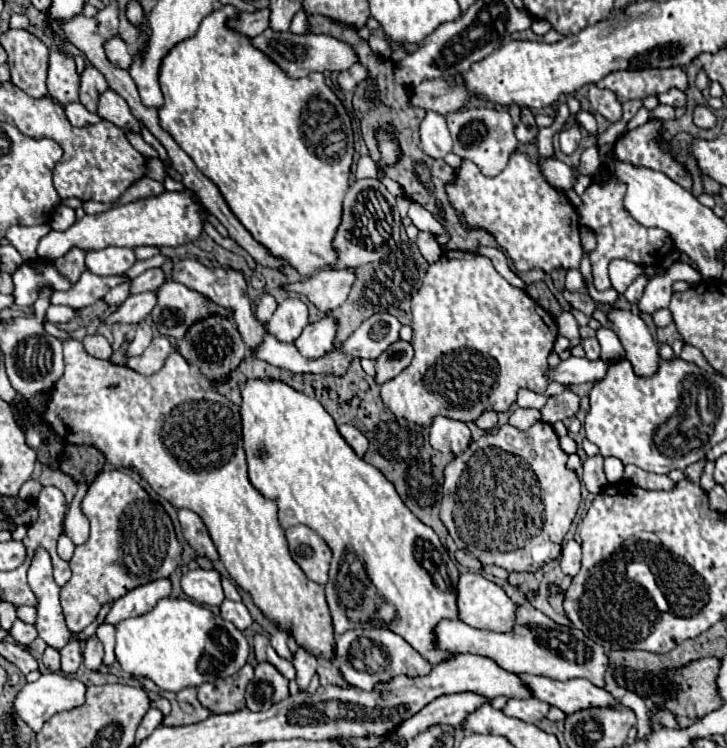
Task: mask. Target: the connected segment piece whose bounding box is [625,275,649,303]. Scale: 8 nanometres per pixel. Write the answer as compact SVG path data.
M639 275L631 285L629 285L629 289L625 291L625 297L627 297L627 301L631 301L631 303L637 303L639 299L641 299L641 295L643 295L643 289L645 289L645 285L647 285L647 277L645 275Z

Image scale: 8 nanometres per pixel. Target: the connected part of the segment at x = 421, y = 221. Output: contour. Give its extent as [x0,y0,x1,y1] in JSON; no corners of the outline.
[409,201,443,243]

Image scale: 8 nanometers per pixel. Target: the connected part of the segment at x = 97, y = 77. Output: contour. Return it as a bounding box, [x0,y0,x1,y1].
[79,63,107,113]

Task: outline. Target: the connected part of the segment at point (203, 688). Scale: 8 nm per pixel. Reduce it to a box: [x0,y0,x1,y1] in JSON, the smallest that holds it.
[197,663,253,713]

